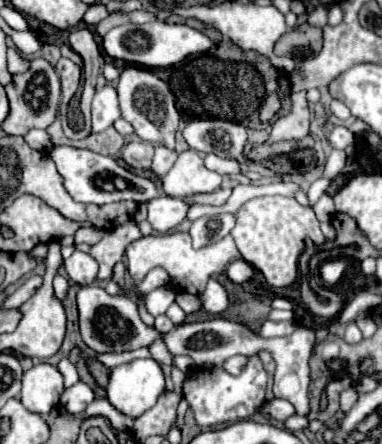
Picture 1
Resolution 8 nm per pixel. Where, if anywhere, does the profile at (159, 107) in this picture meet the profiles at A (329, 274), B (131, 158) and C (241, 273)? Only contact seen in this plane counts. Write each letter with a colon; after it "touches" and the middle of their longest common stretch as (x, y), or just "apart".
A: apart
B: touches (146, 140)
C: apart

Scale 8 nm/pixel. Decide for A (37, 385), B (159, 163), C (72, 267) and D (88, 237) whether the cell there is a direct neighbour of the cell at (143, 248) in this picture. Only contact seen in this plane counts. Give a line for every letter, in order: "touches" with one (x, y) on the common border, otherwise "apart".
A: apart
B: apart
C: apart
D: apart

